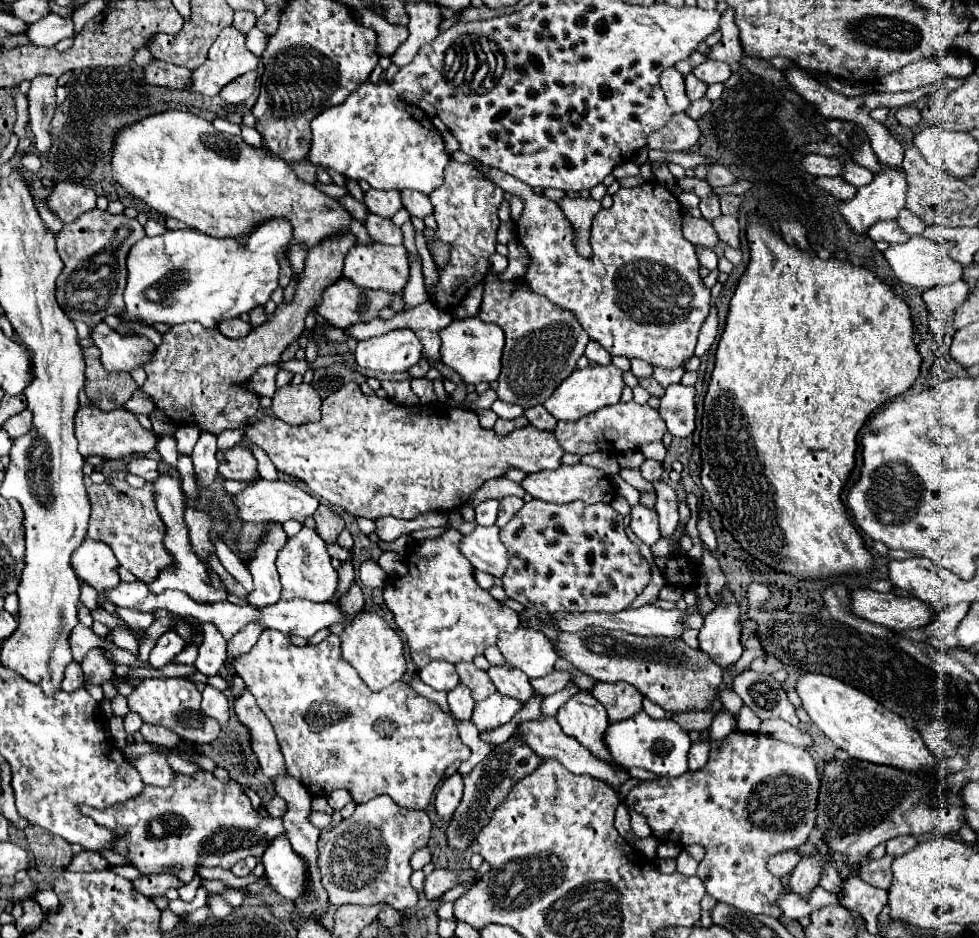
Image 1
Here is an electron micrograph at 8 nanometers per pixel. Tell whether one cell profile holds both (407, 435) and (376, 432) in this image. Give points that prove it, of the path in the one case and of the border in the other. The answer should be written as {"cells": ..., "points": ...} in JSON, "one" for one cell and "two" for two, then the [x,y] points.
{"cells":"one","points":[[391,428]]}

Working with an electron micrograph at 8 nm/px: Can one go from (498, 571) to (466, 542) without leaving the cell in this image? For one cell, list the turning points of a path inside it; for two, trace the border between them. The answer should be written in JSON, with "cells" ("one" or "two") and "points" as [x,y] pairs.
{"cells":"one","points":[[499,569]]}

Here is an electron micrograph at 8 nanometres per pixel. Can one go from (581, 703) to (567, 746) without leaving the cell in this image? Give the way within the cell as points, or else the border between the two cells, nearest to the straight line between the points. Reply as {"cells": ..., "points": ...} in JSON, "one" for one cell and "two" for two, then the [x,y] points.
{"cells":"two","points":[[556,717],[558,724],[560,724],[562,730],[568,736],[573,736],[580,744],[588,748],[596,758],[605,760],[608,764],[617,767]]}

